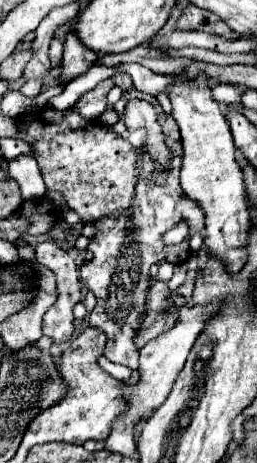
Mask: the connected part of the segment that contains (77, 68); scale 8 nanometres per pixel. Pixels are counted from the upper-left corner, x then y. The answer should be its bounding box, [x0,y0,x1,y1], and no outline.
[62,28,98,80]

